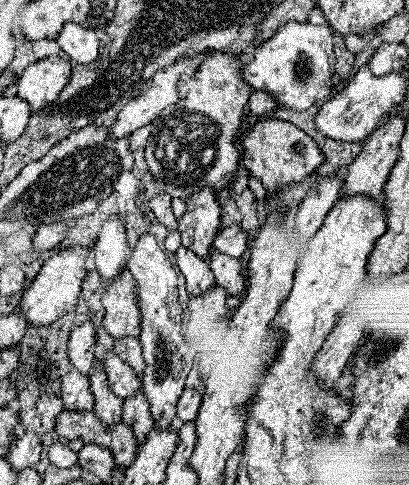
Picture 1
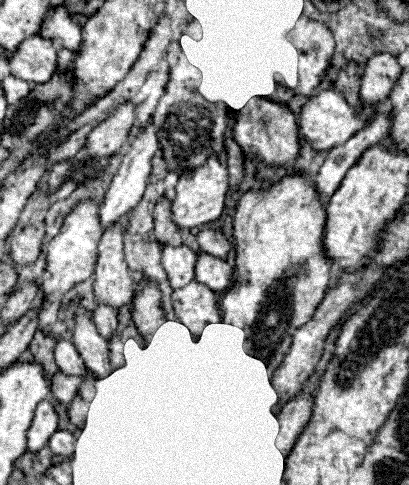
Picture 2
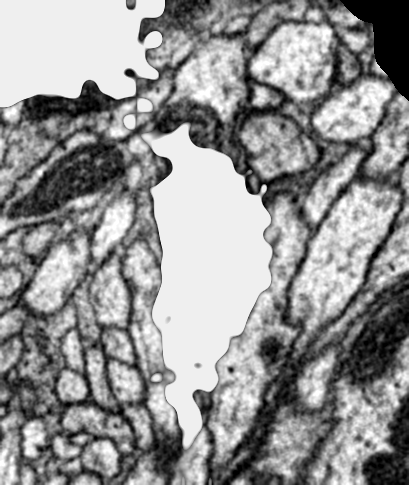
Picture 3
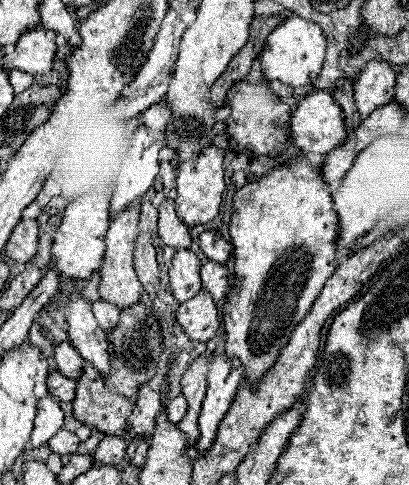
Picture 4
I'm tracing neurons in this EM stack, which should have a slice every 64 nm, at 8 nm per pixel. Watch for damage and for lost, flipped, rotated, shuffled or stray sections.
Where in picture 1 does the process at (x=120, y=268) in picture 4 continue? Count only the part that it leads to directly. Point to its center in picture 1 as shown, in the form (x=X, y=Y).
(x=124, y=315)

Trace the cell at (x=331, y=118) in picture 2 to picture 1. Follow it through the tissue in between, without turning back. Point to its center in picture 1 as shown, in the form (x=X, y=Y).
(x=351, y=115)

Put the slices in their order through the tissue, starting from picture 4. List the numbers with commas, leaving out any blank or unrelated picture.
4, 2, 3, 1

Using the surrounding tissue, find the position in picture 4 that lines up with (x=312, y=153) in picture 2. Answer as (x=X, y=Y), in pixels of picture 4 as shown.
(x=310, y=153)

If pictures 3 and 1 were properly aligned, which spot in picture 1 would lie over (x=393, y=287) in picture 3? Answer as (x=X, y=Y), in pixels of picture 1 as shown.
(x=395, y=274)

